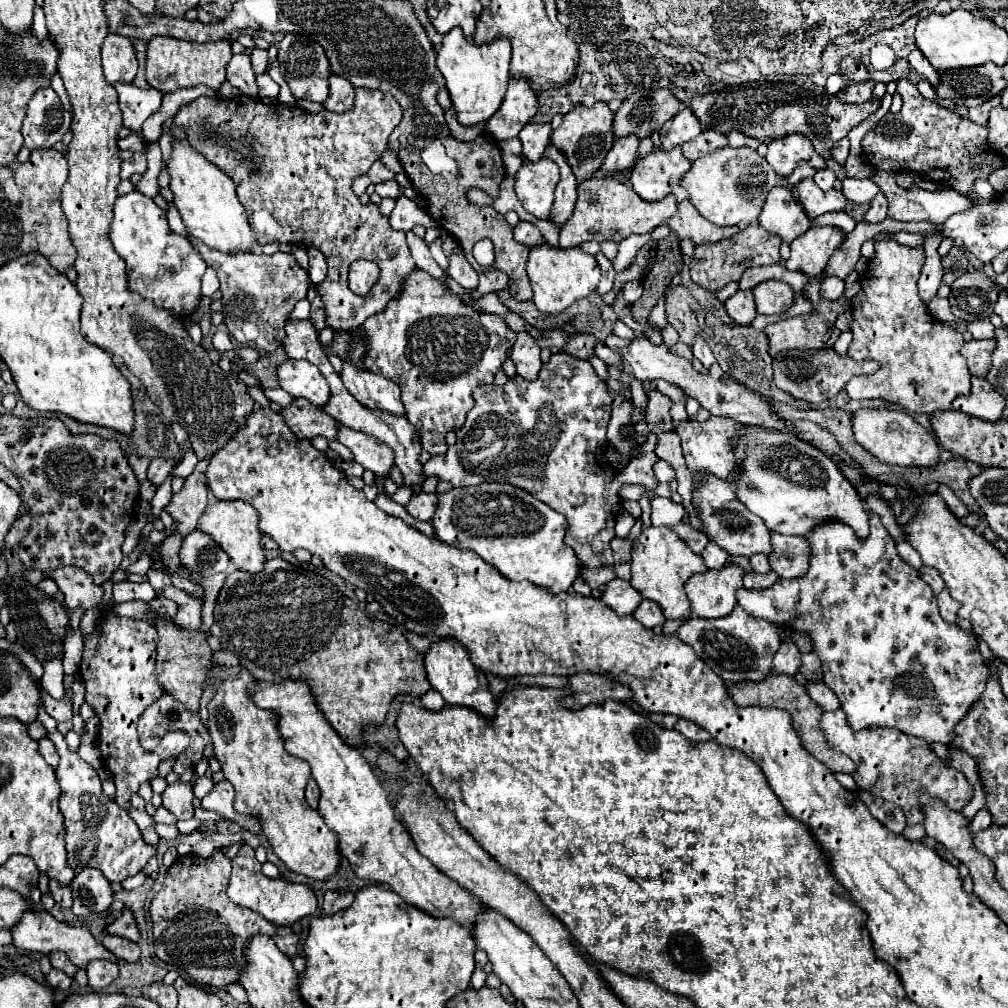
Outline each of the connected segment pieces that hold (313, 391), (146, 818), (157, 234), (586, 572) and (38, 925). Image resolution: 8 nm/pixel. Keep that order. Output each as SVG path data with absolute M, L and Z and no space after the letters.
M285 359L277 365L277 379L281 389L293 397L303 397L317 407L323 407L329 399L329 385L319 369L309 361Z
M132 805L127 811L129 813L129 816L135 821L140 830L155 825L152 817L148 815L146 811L139 811L135 809Z
M131 191L115 201L115 217L109 233L115 251L127 263L129 287L173 315L191 315L201 301L201 277L207 269L191 243L169 229L165 211L149 197Z
M601 567L601 569L581 569L585 581L589 583L591 589L601 589L603 585L607 585L609 581L615 579L615 567Z
M35 907L27 909L27 913L23 913L23 917L11 927L11 937L13 937L13 945L19 947L19 949L25 949L25 951L39 951L39 953L45 953L45 955L51 955L55 951L63 951L77 967L85 967L93 959L115 961L115 955L109 953L101 943L97 943L93 939L93 935L89 933L89 929L59 923L45 909L35 909Z

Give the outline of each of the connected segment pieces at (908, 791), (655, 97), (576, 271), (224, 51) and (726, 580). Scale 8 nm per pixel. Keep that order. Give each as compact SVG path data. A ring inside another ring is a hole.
M841 709L825 711L819 719L819 729L823 731L831 749L845 753L857 765L857 771L853 773L857 787L901 807L907 817L907 825L917 825L923 821L923 813L917 801L917 789L921 787L927 789L927 793L931 793L933 797L945 801L947 807L955 811L959 811L973 795L973 789L963 777L963 773L945 767L943 761L929 747L929 743L919 737L907 737L897 729L863 729L855 733L847 725L845 713Z
M659 89L659 91L655 91L655 93L641 93L641 91L637 91L637 93L629 95L629 97L621 103L619 111L615 113L613 133L615 133L615 137L625 137L627 133L635 133L635 135L639 135L639 137L647 137L647 135L651 135L655 129L661 129L663 123L665 123L667 119L671 119L675 113L679 113L683 107L685 107L685 103L679 101L669 89Z
M543 243L543 245L531 247L529 261L527 261L527 275L531 279L533 301L537 309L543 313L559 313L597 289L597 283L601 279L601 269L595 257L585 253L581 247L561 249L561 247L551 247Z
M156 35L147 43L147 81L161 93L173 93L183 87L207 85L219 89L225 81L225 67L231 59L231 41L221 39L213 43L195 43L167 36Z
M725 565L723 569L707 569L705 573L691 575L685 591L693 617L717 619L729 615L737 605L735 591L743 587L743 573L739 565Z

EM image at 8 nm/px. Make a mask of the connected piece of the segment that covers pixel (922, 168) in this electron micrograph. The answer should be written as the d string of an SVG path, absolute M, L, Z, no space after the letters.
M906 78L896 81L897 93L903 99L901 111L897 114L889 115L889 119L881 119L881 131L873 129L863 137L863 153L867 155L869 163L877 171L915 171L925 179L931 180L936 184L945 183L957 192L968 195L973 189L974 182L978 178L987 179L991 171L1003 167L1003 157L999 157L989 145L987 145L987 127L979 127L969 119L959 117L953 111L947 111L939 103L925 99L916 88Z

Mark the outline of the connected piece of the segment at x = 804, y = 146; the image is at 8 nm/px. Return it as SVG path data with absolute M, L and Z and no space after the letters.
M791 133L781 139L771 139L767 143L769 151L765 155L767 163L779 173L779 175L791 175L797 161L807 159L815 169L823 169L825 161L823 157L813 149L811 141L803 133Z

